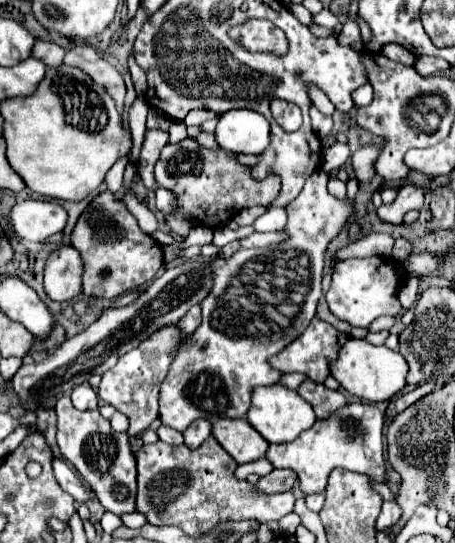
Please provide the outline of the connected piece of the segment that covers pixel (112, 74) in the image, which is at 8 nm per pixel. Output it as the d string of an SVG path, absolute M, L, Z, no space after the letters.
M83 41L75 43L75 47L69 49L67 55L65 55L65 63L85 69L85 73L89 73L97 83L105 85L107 91L109 91L109 95L113 95L113 99L117 103L119 115L125 113L125 109L123 109L125 81L123 81L121 73L111 63L107 63L93 47L89 47Z

